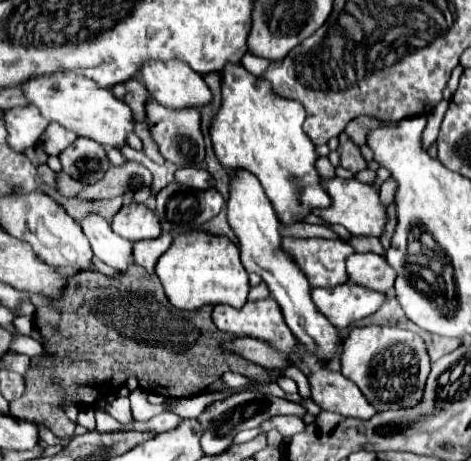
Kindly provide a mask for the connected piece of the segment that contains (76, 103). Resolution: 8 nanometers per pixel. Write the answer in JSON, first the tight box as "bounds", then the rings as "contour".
{"bounds":[21,74,133,150],"contour":[[[51,74],[51,78],[35,78],[35,82],[25,82],[21,86],[33,106],[49,120],[73,130],[81,138],[99,142],[105,150],[127,146],[127,134],[133,130],[131,108],[117,100],[111,90],[95,86],[89,78],[81,74]]]}

